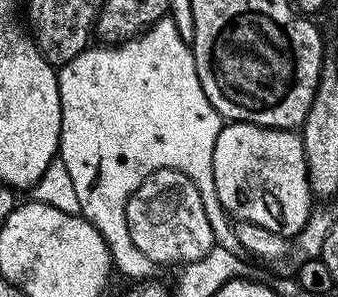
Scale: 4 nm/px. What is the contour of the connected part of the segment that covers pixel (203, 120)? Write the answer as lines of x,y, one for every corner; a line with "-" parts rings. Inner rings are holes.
171,16
160,18
142,34
138,34
127,41
118,44
99,44
96,50
94,48
82,50
76,58
69,60
64,66
58,67
57,73
59,75
59,95
61,96
59,158
51,162
49,168
42,174
41,180
38,181
35,187
32,187
32,197
36,201
49,203
51,207
58,208
63,212
82,215
93,224
93,228
97,228
97,232
101,232
101,240
105,240
105,244
109,248
112,267
117,274
121,273
129,278
135,278
131,280
148,279
154,275
152,272
155,270
155,263
141,252
141,248
137,248
137,244
133,244
133,236
129,236
127,201
133,196
133,192
137,192
140,184
153,172
158,170
179,170
185,176
189,176
189,180
193,180
193,184
197,184
197,192
201,192
201,200
207,207
218,207
219,197
215,191
215,181
213,180
213,148
217,144
217,136
220,130
225,125
224,119
220,118
218,112
213,108
213,104
209,104
209,96
205,96
205,92
201,88
201,80
197,76
195,56
191,53
189,42
182,38
181,32
178,31

